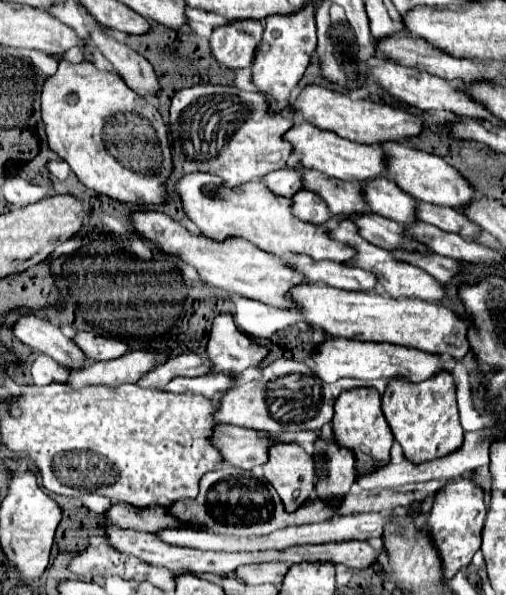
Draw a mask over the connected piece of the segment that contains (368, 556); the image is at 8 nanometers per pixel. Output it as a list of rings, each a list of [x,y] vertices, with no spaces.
[[[342,541],[324,545],[302,545],[292,547],[292,563],[302,561],[332,561],[344,563],[352,569],[364,569],[378,559],[378,551],[368,541]]]

